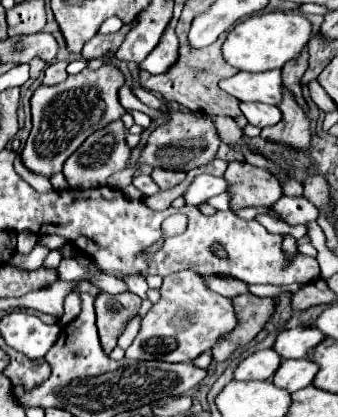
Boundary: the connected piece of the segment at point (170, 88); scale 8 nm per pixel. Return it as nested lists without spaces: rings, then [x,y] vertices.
[[[229,31],[222,33],[222,37],[218,38],[215,43],[202,49],[190,48],[188,40],[182,42],[180,48],[180,58],[176,62],[176,66],[172,66],[168,70],[168,74],[160,74],[160,76],[150,76],[148,72],[140,72],[140,84],[150,90],[150,92],[158,92],[162,94],[166,100],[174,100],[182,106],[186,106],[188,110],[194,112],[202,112],[204,114],[214,114],[214,116],[230,116],[236,118],[240,116],[240,108],[238,108],[238,100],[234,96],[228,96],[226,92],[218,94],[218,80],[220,78],[228,78],[234,76],[238,70],[232,68],[230,64],[224,62],[222,58],[221,46],[226,39]]]

